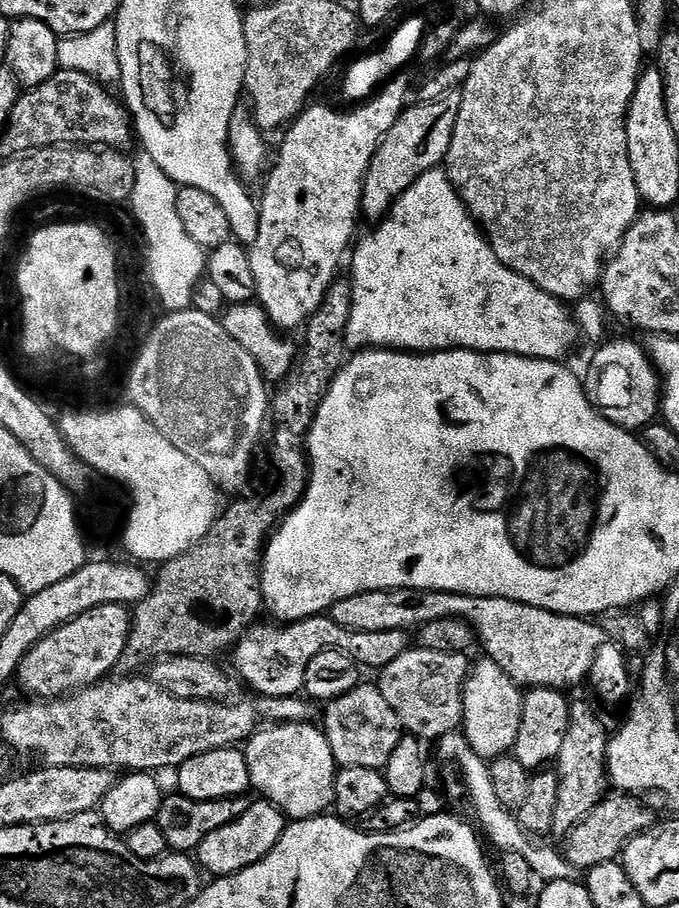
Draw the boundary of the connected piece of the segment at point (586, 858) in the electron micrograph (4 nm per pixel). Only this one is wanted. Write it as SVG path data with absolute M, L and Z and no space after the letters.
M612 794L605 798L578 826L574 826L568 831L568 835L563 837L562 853L574 867L587 870L598 866L598 862L610 862L617 859L623 853L629 840L640 832L645 832L654 823L652 812L646 805L640 804L639 799L625 798L620 794Z

